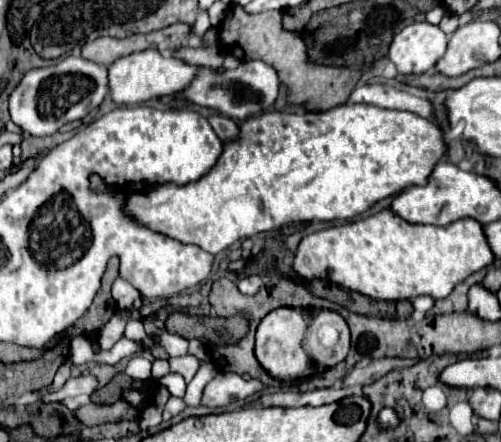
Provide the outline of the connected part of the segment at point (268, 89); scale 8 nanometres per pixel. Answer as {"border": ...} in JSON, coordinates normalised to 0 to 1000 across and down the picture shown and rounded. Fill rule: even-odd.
{"border":[[[499,136],[499,140],[479,140],[479,149],[471,158],[451,158],[451,163],[435,163],[427,154],[399,154],[395,167],[383,176],[383,190],[375,190],[375,199],[367,199],[367,208],[355,208],[343,217],[323,217],[315,226],[335,235],[347,222],[363,222],[383,235],[435,249],[439,258],[483,276],[499,262],[527,258],[555,222],[555,208],[559,208],[559,195],[555,195],[551,158],[531,140]]]}

